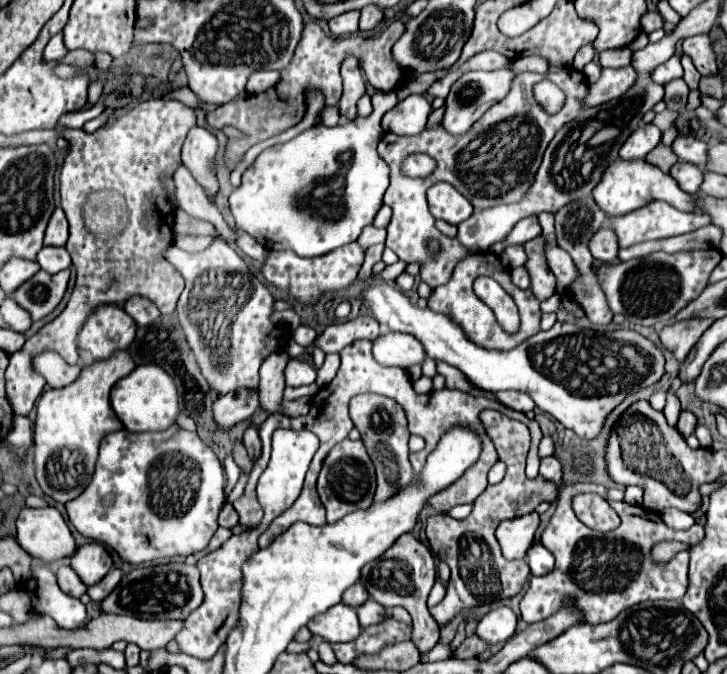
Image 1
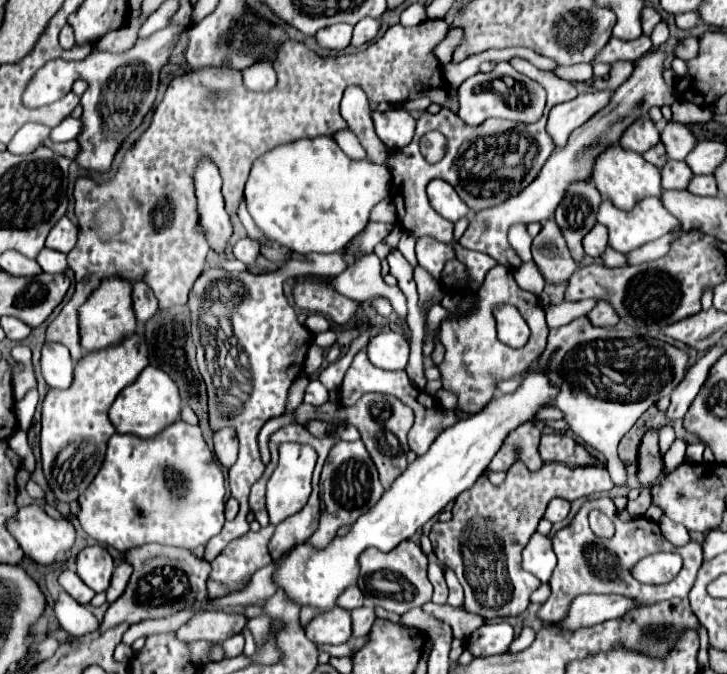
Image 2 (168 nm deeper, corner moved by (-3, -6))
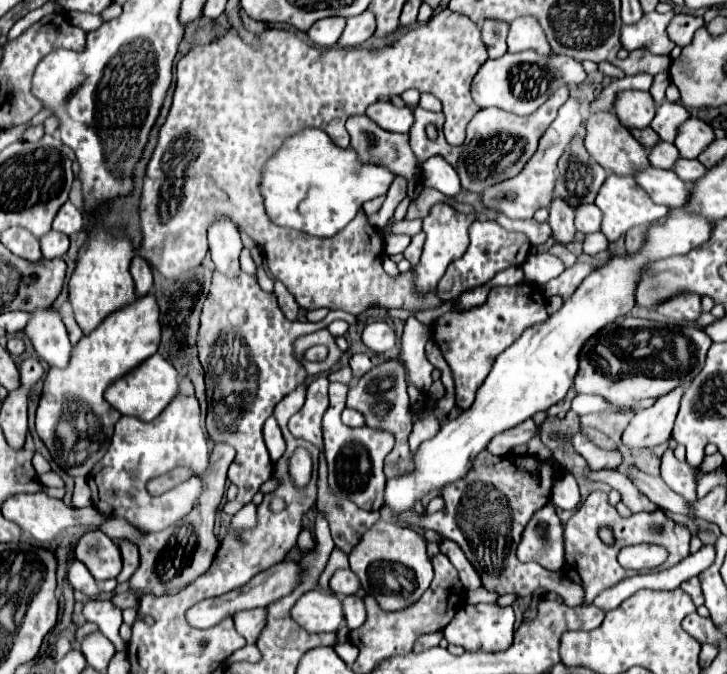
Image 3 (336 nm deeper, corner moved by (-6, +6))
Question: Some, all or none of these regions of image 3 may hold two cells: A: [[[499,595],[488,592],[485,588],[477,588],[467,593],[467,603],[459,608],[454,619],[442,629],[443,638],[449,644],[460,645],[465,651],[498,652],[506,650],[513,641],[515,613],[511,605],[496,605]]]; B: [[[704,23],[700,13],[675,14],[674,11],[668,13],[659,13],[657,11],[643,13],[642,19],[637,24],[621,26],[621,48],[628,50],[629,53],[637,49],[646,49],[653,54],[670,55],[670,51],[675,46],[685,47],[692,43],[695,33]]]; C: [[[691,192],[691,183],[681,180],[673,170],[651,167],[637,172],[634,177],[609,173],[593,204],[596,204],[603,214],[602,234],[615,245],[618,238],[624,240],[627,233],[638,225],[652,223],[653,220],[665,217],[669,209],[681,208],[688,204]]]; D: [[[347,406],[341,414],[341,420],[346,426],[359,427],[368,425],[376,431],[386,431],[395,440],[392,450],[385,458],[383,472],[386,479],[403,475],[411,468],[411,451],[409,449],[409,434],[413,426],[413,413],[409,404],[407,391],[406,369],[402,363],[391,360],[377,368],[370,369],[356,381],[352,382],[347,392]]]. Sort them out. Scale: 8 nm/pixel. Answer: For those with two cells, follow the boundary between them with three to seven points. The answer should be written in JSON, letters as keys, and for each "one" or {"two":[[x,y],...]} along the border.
{"A":{"two":[[466,603],[480,602],[494,603]]},"B":{"two":[[675,14],[666,27],[666,35],[675,45]]},"C":{"two":[[634,177],[636,182],[652,200],[665,205],[668,209]]},"D":{"two":[[346,407],[355,409],[363,417],[365,424]]}}

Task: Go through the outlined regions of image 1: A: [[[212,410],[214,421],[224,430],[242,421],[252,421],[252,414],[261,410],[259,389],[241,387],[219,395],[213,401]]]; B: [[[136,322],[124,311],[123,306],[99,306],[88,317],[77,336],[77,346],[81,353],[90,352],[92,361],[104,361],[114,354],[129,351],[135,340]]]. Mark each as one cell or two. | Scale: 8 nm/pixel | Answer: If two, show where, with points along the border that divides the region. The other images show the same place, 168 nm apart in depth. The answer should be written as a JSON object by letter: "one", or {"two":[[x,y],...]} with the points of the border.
{"A":"one","B":"one"}

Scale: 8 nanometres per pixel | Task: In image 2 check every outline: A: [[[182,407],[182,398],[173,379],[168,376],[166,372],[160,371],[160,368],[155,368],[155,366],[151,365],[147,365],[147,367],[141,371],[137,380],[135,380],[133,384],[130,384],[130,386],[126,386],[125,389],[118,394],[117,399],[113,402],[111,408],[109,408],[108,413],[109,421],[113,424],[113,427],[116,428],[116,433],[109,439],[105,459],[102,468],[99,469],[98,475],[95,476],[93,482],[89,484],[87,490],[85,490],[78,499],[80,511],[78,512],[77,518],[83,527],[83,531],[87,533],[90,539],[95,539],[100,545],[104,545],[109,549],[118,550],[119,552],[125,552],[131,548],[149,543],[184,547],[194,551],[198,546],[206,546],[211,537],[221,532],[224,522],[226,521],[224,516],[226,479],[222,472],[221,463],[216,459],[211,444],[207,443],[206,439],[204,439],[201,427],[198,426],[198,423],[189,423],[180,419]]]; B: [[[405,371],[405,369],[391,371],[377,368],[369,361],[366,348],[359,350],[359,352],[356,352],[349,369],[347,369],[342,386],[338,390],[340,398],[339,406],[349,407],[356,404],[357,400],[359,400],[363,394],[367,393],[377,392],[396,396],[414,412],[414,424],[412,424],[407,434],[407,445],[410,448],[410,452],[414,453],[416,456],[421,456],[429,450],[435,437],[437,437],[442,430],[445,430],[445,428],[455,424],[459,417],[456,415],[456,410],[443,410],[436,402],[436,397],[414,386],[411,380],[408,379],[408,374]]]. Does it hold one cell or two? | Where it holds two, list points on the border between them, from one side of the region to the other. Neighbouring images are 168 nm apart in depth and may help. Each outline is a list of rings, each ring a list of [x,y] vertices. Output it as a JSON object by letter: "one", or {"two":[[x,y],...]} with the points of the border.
{"A":{"two":[[179,419],[177,418],[157,434],[151,435],[148,438],[131,433],[116,433]]},"B":"one"}

